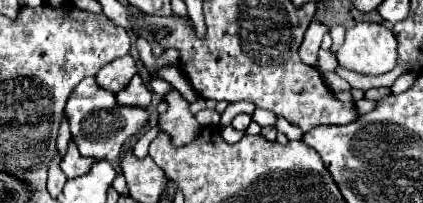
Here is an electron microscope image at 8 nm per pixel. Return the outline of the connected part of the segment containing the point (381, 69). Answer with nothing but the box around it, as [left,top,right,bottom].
[337,22,397,76]

